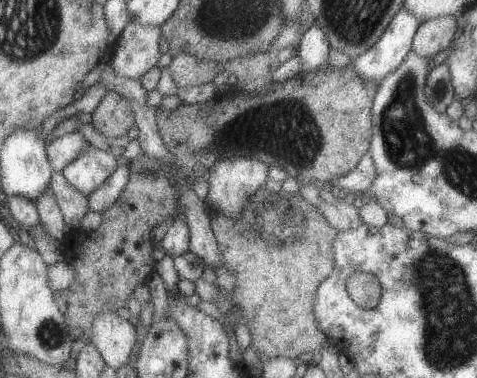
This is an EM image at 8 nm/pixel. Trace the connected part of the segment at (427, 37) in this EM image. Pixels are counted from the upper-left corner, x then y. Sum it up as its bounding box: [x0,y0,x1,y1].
[412,16,457,62]

